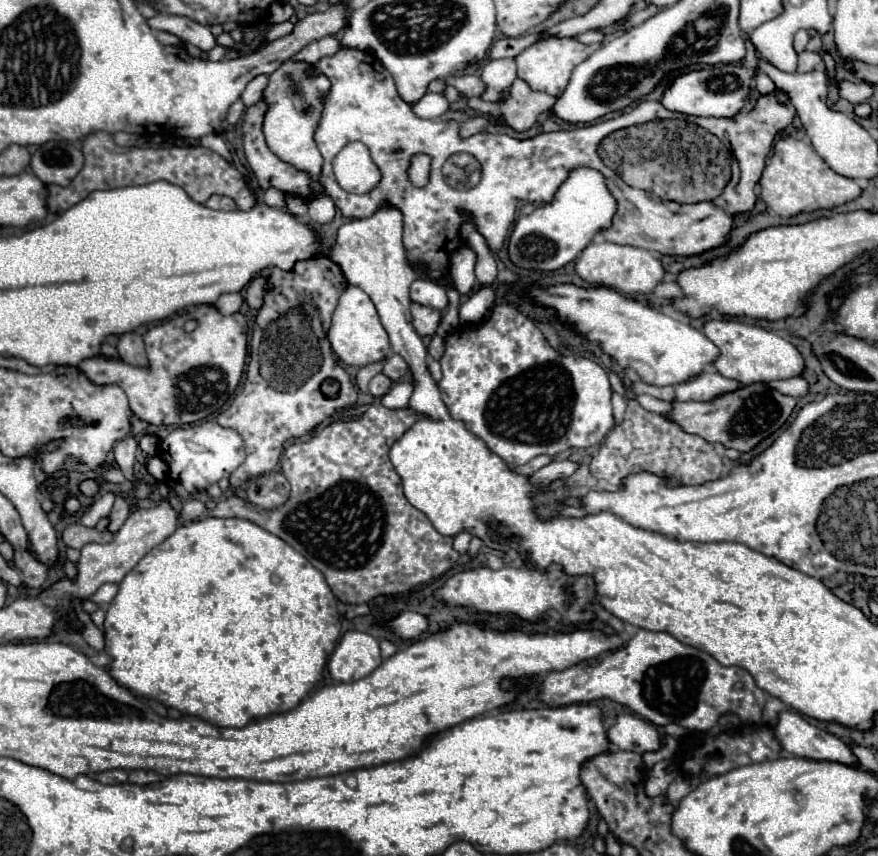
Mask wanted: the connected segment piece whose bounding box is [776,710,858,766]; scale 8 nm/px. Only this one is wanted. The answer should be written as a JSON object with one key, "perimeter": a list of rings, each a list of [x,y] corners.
{"perimeter":[[[792,710],[780,712],[776,736],[784,750],[792,756],[858,766],[858,758],[842,740],[828,734],[826,730],[812,726],[798,712]]]}

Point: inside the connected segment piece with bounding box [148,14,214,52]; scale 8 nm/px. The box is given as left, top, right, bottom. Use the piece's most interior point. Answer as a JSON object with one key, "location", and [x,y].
{"location":[188,30]}

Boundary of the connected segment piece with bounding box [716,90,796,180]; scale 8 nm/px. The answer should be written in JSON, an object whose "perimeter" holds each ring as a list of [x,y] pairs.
{"perimeter":[[[776,90],[772,94],[760,96],[758,102],[756,102],[756,106],[754,106],[754,110],[740,112],[734,118],[718,118],[716,120],[718,126],[722,126],[728,142],[730,142],[734,158],[738,160],[740,180],[758,180],[760,178],[762,168],[764,168],[764,160],[766,160],[766,154],[772,148],[774,136],[780,130],[784,130],[792,122],[794,116],[796,116],[796,108],[790,104],[788,96],[784,92]]]}

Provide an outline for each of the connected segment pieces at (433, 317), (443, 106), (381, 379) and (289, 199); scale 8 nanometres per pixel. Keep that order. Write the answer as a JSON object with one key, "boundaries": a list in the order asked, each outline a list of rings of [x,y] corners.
{"boundaries":[[[[412,302],[412,324],[414,324],[414,330],[420,334],[420,336],[432,336],[440,324],[440,318],[442,314],[434,308],[428,308],[428,306],[422,306],[418,302]]],[[[426,92],[418,102],[412,102],[410,106],[418,118],[438,118],[448,110],[448,100],[442,94]]],[[[376,374],[376,376],[370,380],[370,394],[376,396],[376,398],[380,398],[380,396],[384,396],[384,394],[390,390],[390,386],[392,386],[392,380],[390,380],[388,376]]],[[[286,194],[286,206],[294,216],[302,216],[306,214],[306,200],[302,196],[296,194]]]]}

